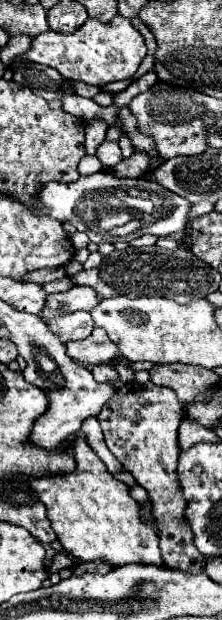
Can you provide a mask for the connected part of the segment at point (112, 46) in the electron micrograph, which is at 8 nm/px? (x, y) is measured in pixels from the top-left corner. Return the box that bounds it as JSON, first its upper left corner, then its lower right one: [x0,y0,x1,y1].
[21,16,147,86]

